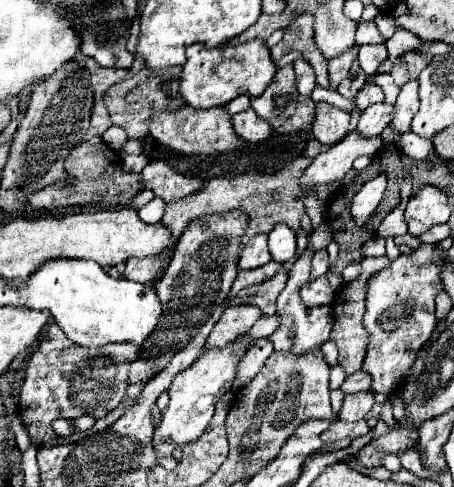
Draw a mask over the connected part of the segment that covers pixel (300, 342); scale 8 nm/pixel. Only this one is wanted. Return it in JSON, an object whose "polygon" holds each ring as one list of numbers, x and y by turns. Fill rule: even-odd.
{"polygon":[[305,249,305,253,295,261,295,265,289,271,287,287,281,291,277,297,277,313,279,313,279,327,275,329,273,335,269,335,269,341,273,343,275,351,293,351,293,353,305,353,311,351,313,347,323,345,329,339,331,327,333,327,333,311,331,307,309,307,301,301,299,289,303,283,309,281,309,263,311,263,313,253]]}

